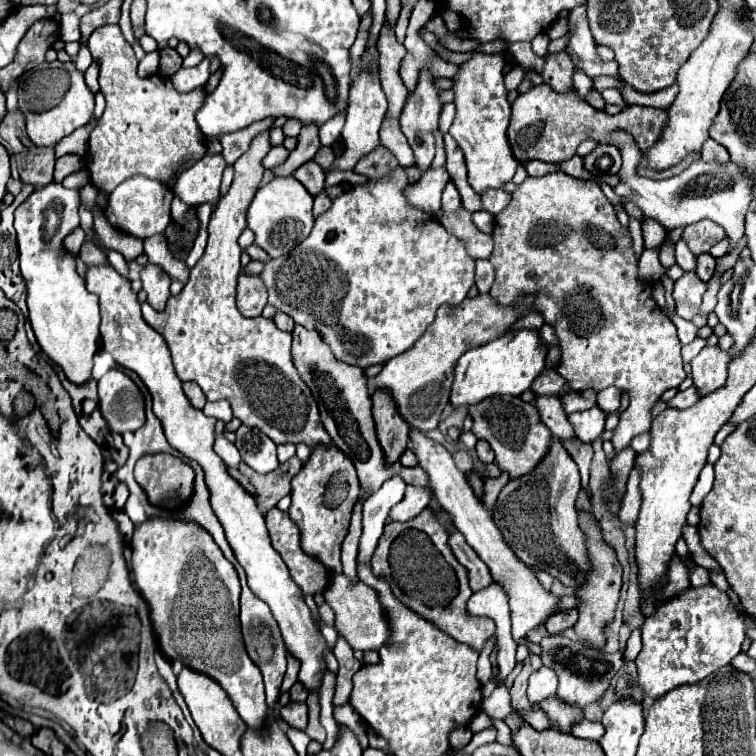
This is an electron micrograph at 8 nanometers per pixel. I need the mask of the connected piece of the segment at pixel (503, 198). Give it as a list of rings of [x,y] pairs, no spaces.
[[[490,190],[490,194],[482,194],[482,202],[484,202],[486,212],[490,212],[492,216],[498,216],[512,202],[512,194],[504,190]]]

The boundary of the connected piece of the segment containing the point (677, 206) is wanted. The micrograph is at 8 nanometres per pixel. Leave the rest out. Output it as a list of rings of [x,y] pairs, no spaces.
[[[616,130],[612,134],[614,144],[618,146],[622,154],[622,170],[620,170],[620,184],[614,186],[614,192],[618,196],[630,196],[632,202],[650,218],[658,220],[666,230],[672,230],[676,226],[688,226],[690,222],[700,222],[700,218],[710,218],[712,222],[720,224],[728,236],[730,236],[730,250],[732,252],[738,244],[738,240],[744,236],[744,218],[750,208],[750,202],[754,200],[754,178],[738,168],[734,162],[720,164],[720,162],[694,162],[688,170],[682,174],[668,178],[668,180],[650,180],[640,178],[636,174],[636,166],[640,164],[640,152],[636,150],[634,140],[626,132]]]

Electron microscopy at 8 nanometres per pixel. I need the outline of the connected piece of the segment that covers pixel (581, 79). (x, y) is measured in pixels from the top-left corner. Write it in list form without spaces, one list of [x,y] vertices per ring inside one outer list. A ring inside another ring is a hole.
[[[574,70],[574,88],[578,94],[582,94],[582,98],[586,98],[586,94],[594,88],[592,80],[588,76],[584,76],[580,70]]]

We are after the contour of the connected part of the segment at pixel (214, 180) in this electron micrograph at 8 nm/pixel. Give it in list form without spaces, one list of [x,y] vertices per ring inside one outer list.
[[[204,154],[194,166],[184,170],[172,188],[182,202],[202,204],[212,202],[216,206],[220,198],[220,182],[226,162],[222,154]]]

